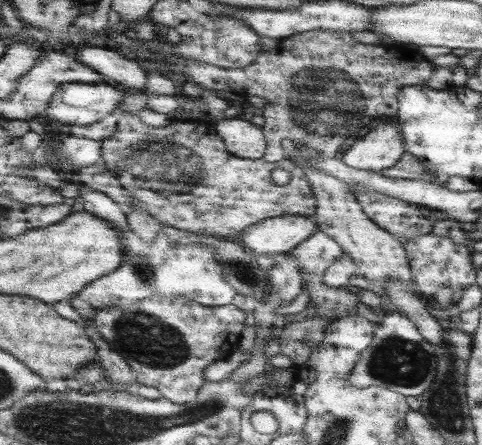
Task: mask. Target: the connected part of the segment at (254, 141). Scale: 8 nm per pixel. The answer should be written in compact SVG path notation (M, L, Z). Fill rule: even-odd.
M224 118L215 122L213 127L231 156L255 160L264 153L266 142L262 129L249 121Z

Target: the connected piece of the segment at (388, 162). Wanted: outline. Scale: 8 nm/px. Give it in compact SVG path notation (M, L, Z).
M385 123L355 140L339 158L351 168L377 173L391 168L403 153L404 146L398 128Z

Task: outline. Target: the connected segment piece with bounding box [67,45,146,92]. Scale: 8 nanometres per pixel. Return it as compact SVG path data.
M70 45L67 50L81 65L101 73L108 83L135 92L144 92L145 71L138 61L126 60L114 50L95 48L95 46Z

